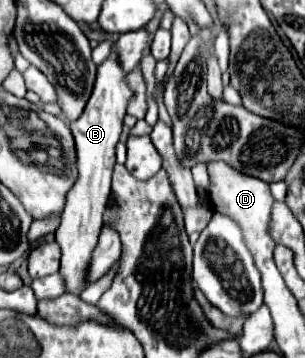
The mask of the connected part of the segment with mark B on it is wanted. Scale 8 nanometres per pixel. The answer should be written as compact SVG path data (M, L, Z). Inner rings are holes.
M113 45L111 55L97 67L97 79L91 93L91 99L75 125L71 125L71 133L77 149L77 171L79 177L71 191L67 193L65 209L61 215L61 225L55 231L55 241L61 247L61 275L65 277L67 293L79 295L85 289L85 271L91 259L91 253L97 245L97 237L101 233L101 217L105 211L105 203L111 193L111 175L115 167L115 145L119 143L123 117L127 113L127 103L133 97L133 91L127 85L127 71L123 71L119 63L117 45Z

